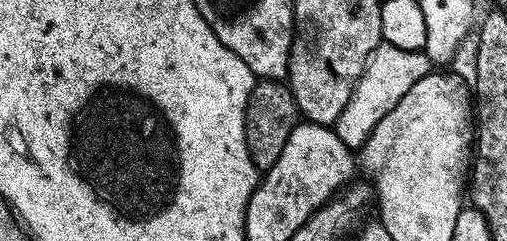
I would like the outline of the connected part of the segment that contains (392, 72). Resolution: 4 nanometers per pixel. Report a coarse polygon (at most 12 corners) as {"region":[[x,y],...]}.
{"region":[[373,50],[337,138],[362,148],[373,126],[432,68],[423,52]]}

